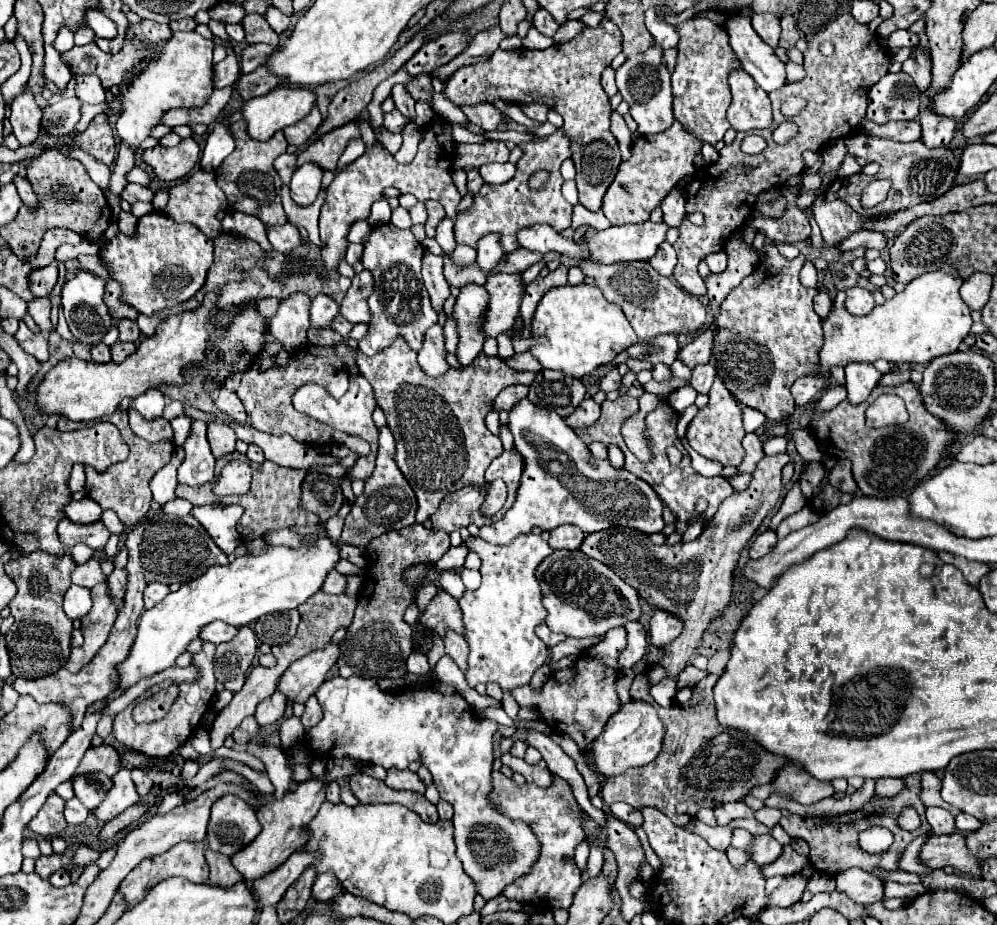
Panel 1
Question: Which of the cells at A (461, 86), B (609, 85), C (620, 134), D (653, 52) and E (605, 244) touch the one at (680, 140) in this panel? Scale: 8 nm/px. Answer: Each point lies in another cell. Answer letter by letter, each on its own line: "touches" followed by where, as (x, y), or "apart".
A: touches (609, 184)
B: apart
C: touches (629, 151)
D: touches (659, 132)
E: touches (630, 223)

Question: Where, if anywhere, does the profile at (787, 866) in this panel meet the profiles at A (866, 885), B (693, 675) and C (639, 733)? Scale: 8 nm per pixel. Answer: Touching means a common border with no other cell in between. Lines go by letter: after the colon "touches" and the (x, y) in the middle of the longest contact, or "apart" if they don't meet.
A: apart
B: apart
C: apart

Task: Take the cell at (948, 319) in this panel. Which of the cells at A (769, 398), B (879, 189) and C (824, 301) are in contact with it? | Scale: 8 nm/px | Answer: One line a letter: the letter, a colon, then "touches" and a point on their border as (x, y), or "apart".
A: touches (809, 374)
B: apart
C: touches (831, 309)

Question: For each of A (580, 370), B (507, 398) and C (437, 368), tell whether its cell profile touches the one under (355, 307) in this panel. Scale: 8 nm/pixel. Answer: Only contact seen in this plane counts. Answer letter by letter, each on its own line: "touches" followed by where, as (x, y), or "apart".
A: apart
B: apart
C: apart

